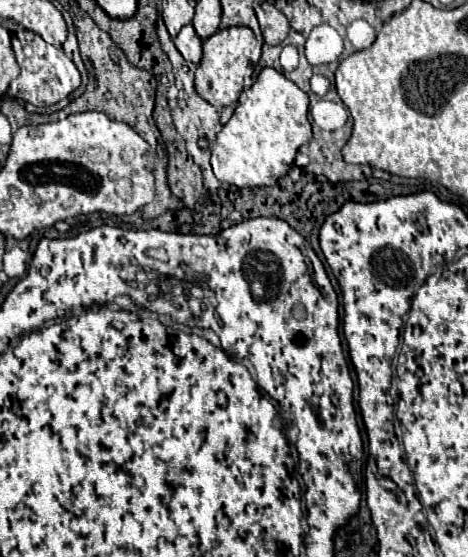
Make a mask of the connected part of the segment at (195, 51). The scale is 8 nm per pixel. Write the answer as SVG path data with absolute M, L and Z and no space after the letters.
M185 25L185 27L179 31L179 35L175 37L175 47L179 49L179 53L181 53L187 61L199 65L201 55L203 55L203 53L201 53L201 39L197 37L193 25Z

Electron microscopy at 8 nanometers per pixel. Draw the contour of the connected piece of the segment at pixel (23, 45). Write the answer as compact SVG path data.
M25 29L13 33L11 43L13 43L17 63L21 67L21 75L19 75L19 99L21 101L31 103L35 107L47 107L47 105L59 103L61 99L65 99L69 93L73 93L79 87L81 75L75 63L63 53L61 47L53 47L45 43L41 35L33 31L25 31Z

